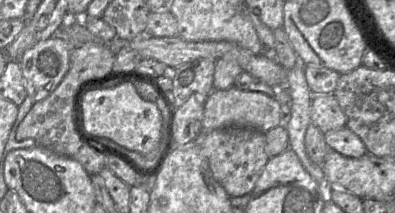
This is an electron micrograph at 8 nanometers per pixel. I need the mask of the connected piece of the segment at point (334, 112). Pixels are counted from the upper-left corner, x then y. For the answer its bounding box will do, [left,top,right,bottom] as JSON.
[310,94,347,134]

